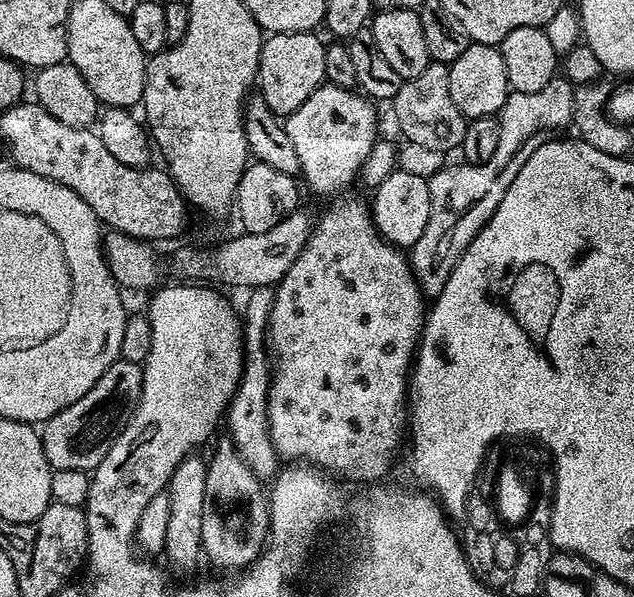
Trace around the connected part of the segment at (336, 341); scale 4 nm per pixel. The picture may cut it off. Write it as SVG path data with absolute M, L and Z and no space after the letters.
M352 196L349 200L344 200L340 204L340 208L328 208L321 214L320 220L315 221L314 227L310 235L308 235L308 241L306 242L304 249L298 254L296 261L292 263L290 268L286 270L286 274L280 279L279 284L275 285L272 293L272 309L268 315L268 330L266 333L266 348L270 353L270 371L272 374L272 381L268 383L268 429L270 430L270 438L272 439L272 445L276 447L277 457L283 458L288 462L307 462L317 465L324 469L329 474L337 474L341 472L344 476L353 476L356 480L372 480L368 482L376 482L379 476L384 476L392 468L392 459L396 456L396 451L401 448L406 440L406 433L410 428L410 369L414 363L414 357L416 349L420 342L420 333L424 327L424 317L426 315L426 297L424 292L420 288L420 284L416 281L416 276L412 273L412 265L409 257L405 255L401 249L396 245L384 239L380 235L379 230L376 228L376 223L372 221L370 215L370 208L367 203L364 204L358 197Z

